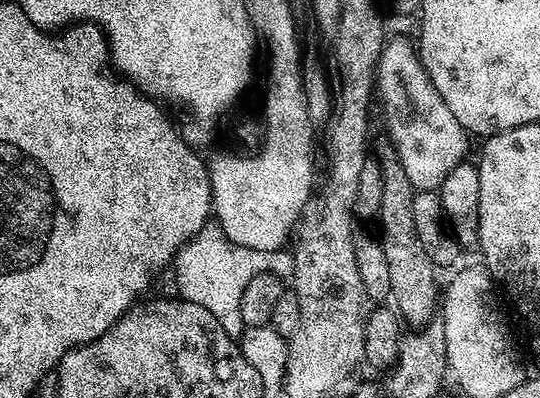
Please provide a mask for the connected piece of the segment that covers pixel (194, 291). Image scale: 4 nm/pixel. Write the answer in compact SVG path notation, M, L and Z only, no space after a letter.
M209 222L199 230L194 240L190 240L177 252L176 268L176 295L187 302L195 302L195 306L203 306L203 310L208 310L211 318L223 326L228 336L237 338L246 329L241 317L243 290L247 290L247 284L256 276L268 274L278 278L292 277L293 253L289 250L264 252L236 245L225 236L218 223Z

